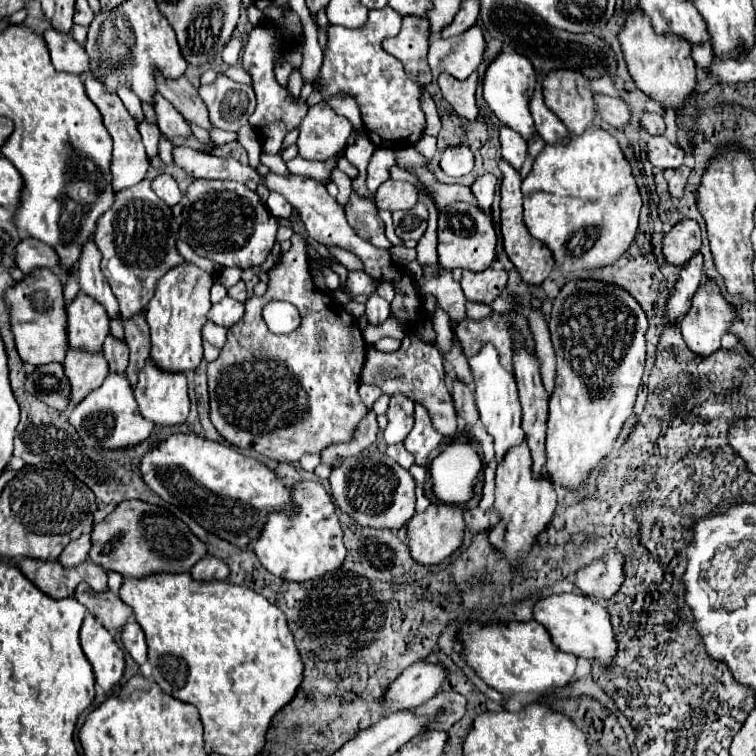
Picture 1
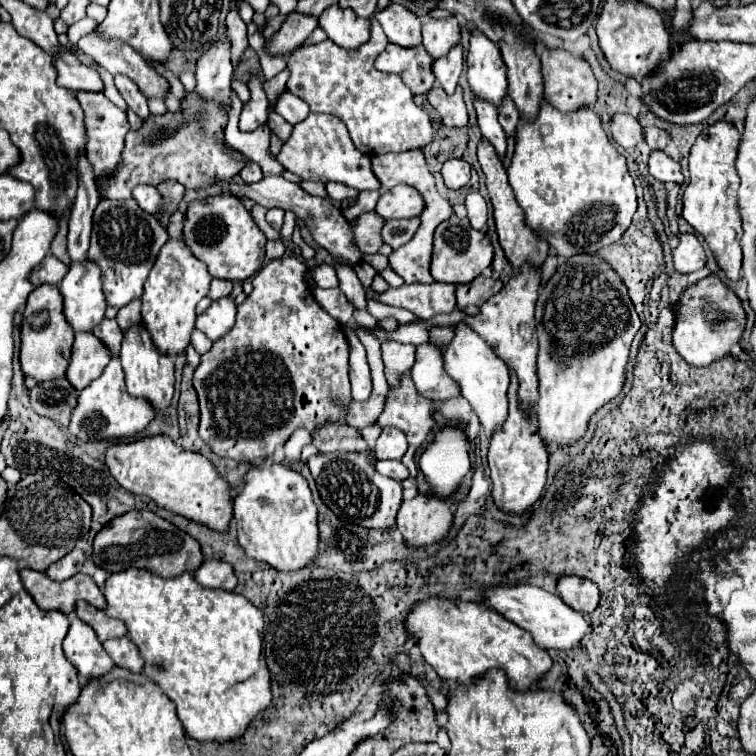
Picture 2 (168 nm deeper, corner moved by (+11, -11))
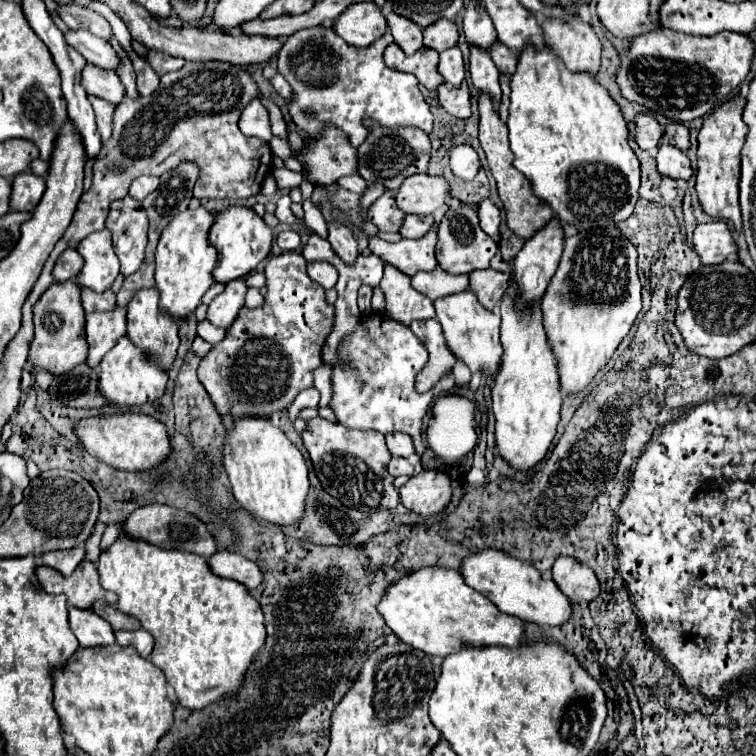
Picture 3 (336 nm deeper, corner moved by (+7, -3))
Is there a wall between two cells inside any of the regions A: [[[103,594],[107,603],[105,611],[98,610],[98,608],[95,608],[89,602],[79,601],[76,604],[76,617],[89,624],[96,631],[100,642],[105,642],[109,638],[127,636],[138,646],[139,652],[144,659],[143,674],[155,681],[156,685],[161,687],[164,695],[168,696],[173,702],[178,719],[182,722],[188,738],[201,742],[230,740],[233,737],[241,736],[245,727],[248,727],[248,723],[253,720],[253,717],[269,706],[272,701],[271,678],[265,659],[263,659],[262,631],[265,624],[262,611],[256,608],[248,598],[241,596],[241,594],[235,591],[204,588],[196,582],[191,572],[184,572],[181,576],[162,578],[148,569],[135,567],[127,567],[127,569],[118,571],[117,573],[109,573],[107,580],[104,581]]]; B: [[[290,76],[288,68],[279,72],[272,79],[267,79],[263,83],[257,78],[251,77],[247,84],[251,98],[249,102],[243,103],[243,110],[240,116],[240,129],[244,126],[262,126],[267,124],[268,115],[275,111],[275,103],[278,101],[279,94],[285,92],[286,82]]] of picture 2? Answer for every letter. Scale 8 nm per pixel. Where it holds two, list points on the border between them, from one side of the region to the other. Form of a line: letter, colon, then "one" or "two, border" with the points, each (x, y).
A: two, border (105, 611), (108, 615), (118, 618), (126, 626), (127, 635)
B: two, border (262, 83), (261, 87), (268, 101), (266, 111), (268, 114)

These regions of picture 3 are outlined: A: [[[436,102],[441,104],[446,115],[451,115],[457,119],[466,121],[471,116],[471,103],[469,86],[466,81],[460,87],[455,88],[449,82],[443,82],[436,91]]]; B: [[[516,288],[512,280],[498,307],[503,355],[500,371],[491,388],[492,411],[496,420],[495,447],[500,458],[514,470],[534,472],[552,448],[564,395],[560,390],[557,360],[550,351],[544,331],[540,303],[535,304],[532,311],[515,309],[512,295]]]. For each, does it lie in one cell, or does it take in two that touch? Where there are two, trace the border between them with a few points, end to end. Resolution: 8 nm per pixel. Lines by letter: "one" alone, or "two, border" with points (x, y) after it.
A: one
B: one

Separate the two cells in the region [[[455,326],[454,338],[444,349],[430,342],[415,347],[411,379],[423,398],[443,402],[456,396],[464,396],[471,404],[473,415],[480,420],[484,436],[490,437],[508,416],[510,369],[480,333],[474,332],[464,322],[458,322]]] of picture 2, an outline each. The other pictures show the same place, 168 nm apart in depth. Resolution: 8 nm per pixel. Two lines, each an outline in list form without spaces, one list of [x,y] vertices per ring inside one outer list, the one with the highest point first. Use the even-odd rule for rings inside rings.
[[[458,322],[455,326],[454,338],[442,349],[444,371],[458,384],[461,395],[471,404],[473,415],[480,420],[484,436],[490,437],[508,416],[510,369],[480,333],[474,332],[464,322]]]
[[[434,343],[418,344],[411,367],[411,379],[420,396],[439,402],[461,395],[458,384],[444,371],[442,353]]]

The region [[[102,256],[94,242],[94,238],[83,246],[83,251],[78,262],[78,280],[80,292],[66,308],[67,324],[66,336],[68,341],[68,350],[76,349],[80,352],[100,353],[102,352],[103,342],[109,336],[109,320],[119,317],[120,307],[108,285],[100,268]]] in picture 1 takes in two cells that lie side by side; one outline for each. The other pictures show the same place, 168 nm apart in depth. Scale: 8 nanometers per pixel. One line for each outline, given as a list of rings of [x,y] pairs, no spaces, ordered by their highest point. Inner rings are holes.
[[[92,237],[83,246],[80,261],[78,262],[79,288],[80,292],[84,293],[84,296],[91,297],[92,300],[96,301],[96,304],[104,308],[108,320],[111,320],[119,317],[120,307],[110,285],[108,285],[107,279],[101,271],[101,258],[102,256],[100,256]]]
[[[79,292],[66,308],[66,336],[68,350],[100,353],[103,342],[109,336],[110,322],[104,308],[91,297]]]

